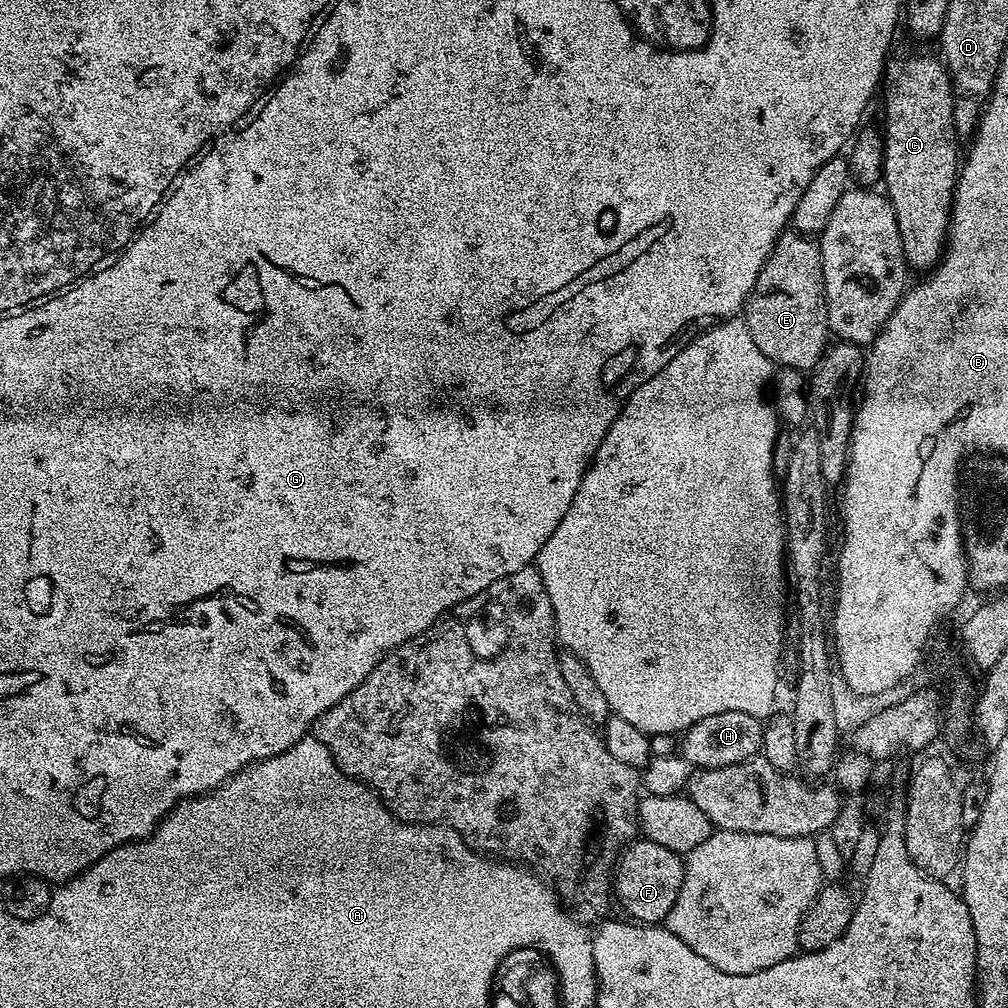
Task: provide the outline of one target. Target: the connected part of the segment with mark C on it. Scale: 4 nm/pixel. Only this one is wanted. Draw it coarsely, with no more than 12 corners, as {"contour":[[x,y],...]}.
{"contour":[[932,56],[882,77],[882,188],[909,269],[943,257],[957,97]]}

